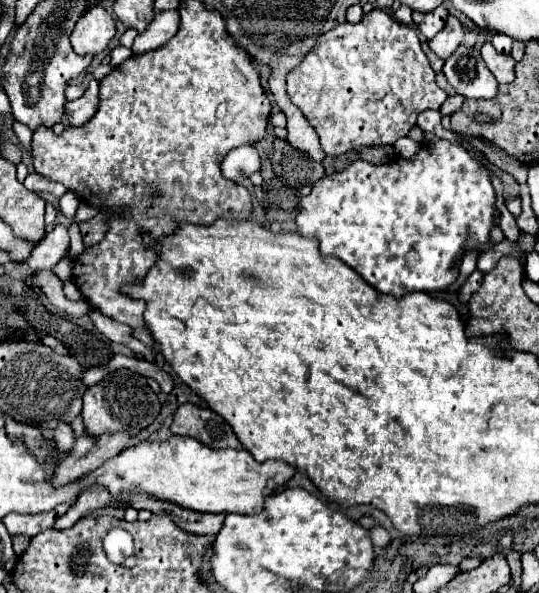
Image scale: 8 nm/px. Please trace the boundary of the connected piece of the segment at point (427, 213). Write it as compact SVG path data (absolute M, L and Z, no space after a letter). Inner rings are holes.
M439 140L431 146L421 146L413 158L397 156L387 164L355 160L345 170L323 176L313 184L311 194L301 198L295 222L299 234L319 240L321 256L343 260L375 290L401 298L409 292L437 292L453 286L459 280L461 260L469 250L481 254L495 246L491 230L499 224L499 218L487 170L461 146ZM409 250L417 250L419 254L413 266L405 258Z

